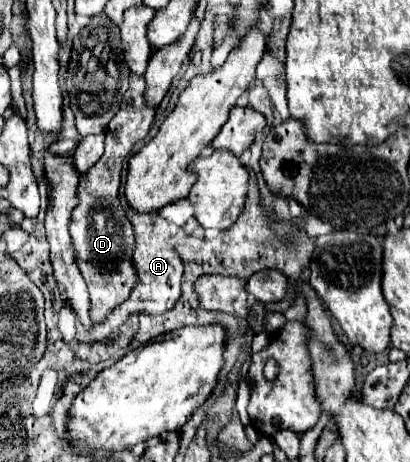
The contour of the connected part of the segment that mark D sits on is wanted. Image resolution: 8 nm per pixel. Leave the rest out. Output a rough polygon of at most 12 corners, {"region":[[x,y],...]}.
{"region":[[130,76],[102,158],[80,178],[70,236],[104,322],[136,286],[122,162],[154,120]]}

